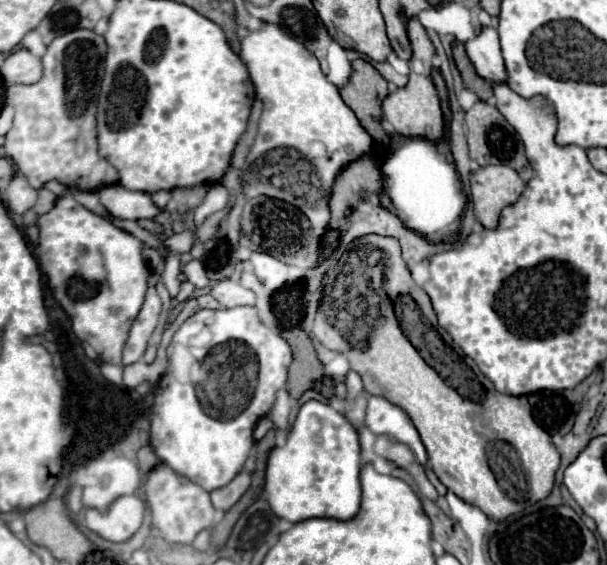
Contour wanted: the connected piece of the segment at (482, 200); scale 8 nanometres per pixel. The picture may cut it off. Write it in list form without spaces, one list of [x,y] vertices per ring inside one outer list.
[[[506,164],[480,166],[470,172],[470,190],[474,216],[484,228],[494,228],[498,224],[500,210],[518,200],[524,192],[524,182]]]

